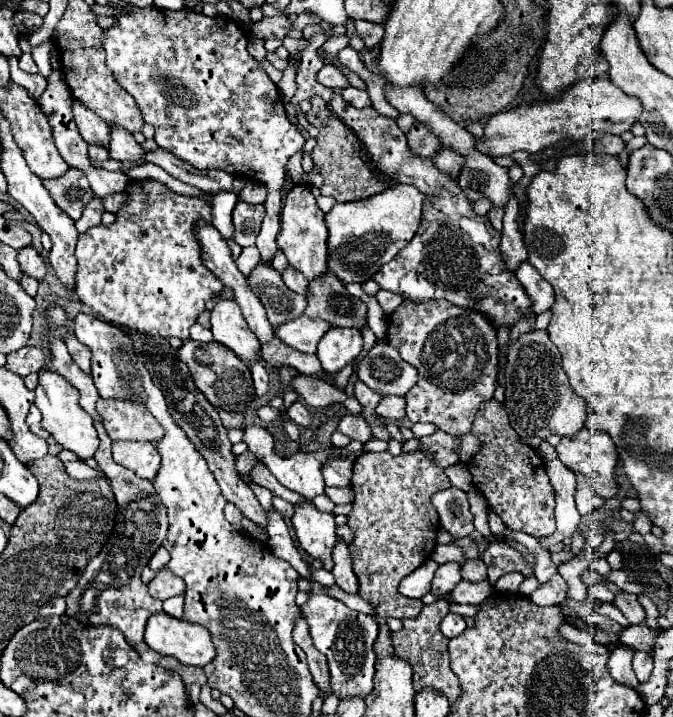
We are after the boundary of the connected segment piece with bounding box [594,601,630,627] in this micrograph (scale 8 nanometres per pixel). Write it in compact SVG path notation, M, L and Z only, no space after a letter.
M596 601L596 607L594 607L594 611L598 613L598 615L602 615L602 617L608 617L608 619L612 619L612 621L616 621L616 623L620 623L622 627L626 627L626 625L630 625L628 623L628 619L618 611L618 607L614 605L614 603L604 603L604 601Z

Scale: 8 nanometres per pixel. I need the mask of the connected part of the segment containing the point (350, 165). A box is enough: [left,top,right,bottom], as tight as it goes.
[306,95,396,203]

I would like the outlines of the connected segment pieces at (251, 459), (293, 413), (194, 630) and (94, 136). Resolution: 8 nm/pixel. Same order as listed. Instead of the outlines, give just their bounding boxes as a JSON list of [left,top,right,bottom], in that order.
[[236,450,258,476],[286,401,314,429],[144,611,216,667],[74,99,110,149]]

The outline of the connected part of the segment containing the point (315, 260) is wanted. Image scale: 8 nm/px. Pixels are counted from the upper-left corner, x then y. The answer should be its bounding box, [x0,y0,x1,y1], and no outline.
[278,185,328,281]

